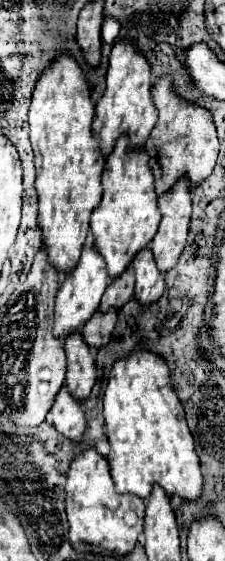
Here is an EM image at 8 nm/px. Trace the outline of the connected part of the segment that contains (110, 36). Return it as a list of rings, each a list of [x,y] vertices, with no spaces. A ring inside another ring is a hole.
[[[105,19],[103,21],[103,31],[101,31],[103,43],[113,43],[117,39],[117,33],[119,33],[119,23],[115,19]]]

